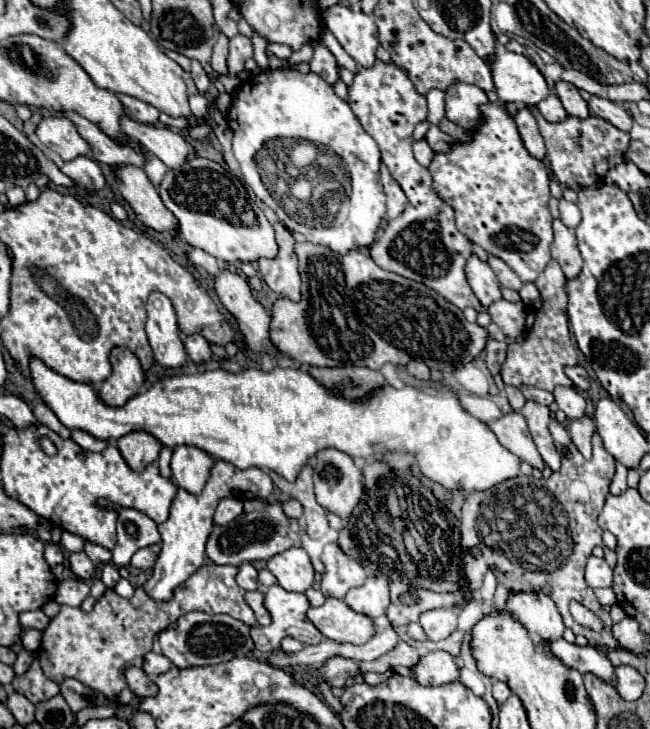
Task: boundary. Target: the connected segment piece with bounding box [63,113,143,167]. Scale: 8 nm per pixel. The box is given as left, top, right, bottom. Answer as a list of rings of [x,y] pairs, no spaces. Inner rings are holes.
[[[63,113],[67,119],[71,119],[81,137],[85,141],[89,141],[91,151],[95,161],[105,163],[109,167],[123,167],[123,165],[135,165],[135,167],[143,167],[143,151],[135,151],[133,147],[119,147],[119,143],[115,143],[115,139],[107,139],[107,135],[103,135],[103,131],[99,127],[95,127],[95,123],[83,119],[77,113]]]

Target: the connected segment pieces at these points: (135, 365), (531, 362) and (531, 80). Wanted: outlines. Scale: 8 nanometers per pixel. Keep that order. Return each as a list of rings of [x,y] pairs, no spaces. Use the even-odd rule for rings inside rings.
[[[115,347],[111,351],[111,365],[113,373],[109,379],[103,381],[99,387],[99,397],[113,407],[119,407],[127,403],[145,383],[145,371],[139,363],[139,359],[127,351],[125,347]]]
[[[555,259],[549,261],[545,271],[537,277],[535,285],[541,293],[539,305],[531,305],[527,311],[527,325],[523,331],[523,341],[509,345],[507,349],[507,359],[501,365],[501,377],[505,385],[521,389],[523,385],[527,387],[537,387],[545,391],[553,391],[557,385],[573,387],[571,379],[567,379],[563,367],[575,365],[577,363],[577,347],[571,341],[571,331],[569,331],[569,319],[567,319],[567,295],[563,291],[565,275],[555,263]]]
[[[499,49],[491,71],[497,87],[495,93],[501,101],[537,105],[553,93],[545,83],[545,77],[525,55]]]

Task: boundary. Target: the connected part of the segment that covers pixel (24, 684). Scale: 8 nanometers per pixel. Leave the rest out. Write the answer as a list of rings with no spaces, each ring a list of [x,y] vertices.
[[[33,661],[33,665],[29,667],[29,671],[25,675],[15,677],[13,687],[15,687],[17,693],[25,695],[31,703],[51,699],[51,697],[55,697],[59,693],[59,685],[45,677],[39,661]]]

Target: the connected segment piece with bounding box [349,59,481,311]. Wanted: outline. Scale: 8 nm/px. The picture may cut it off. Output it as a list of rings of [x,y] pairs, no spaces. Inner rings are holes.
[[[377,59],[373,67],[357,69],[355,79],[349,85],[349,105],[363,129],[377,141],[381,149],[381,161],[387,165],[389,173],[409,199],[405,211],[387,221],[385,229],[377,235],[377,241],[373,241],[369,247],[371,259],[375,259],[381,269],[399,273],[435,289],[459,309],[475,307],[481,311],[481,303],[473,295],[463,273],[465,261],[473,253],[471,243],[455,227],[455,211],[451,211],[451,207],[447,207],[447,203],[443,203],[443,199],[431,191],[431,173],[427,167],[419,165],[413,157],[415,125],[427,119],[425,95],[415,91],[415,85],[403,67],[395,67],[395,63],[383,63]]]

